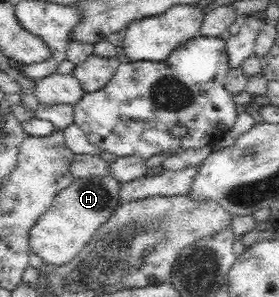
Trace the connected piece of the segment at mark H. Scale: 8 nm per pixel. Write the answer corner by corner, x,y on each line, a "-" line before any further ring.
110,175
74,178
66,189
56,194
52,205
29,231
31,251
40,256
46,265
60,266
74,259
121,203
120,184

